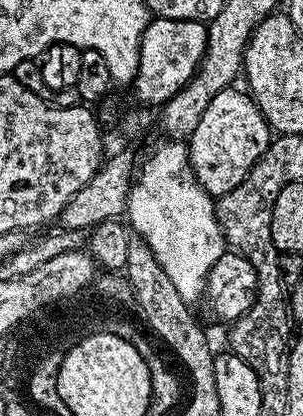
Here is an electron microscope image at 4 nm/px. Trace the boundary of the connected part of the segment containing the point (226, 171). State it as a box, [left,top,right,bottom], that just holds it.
[188,89,272,197]

